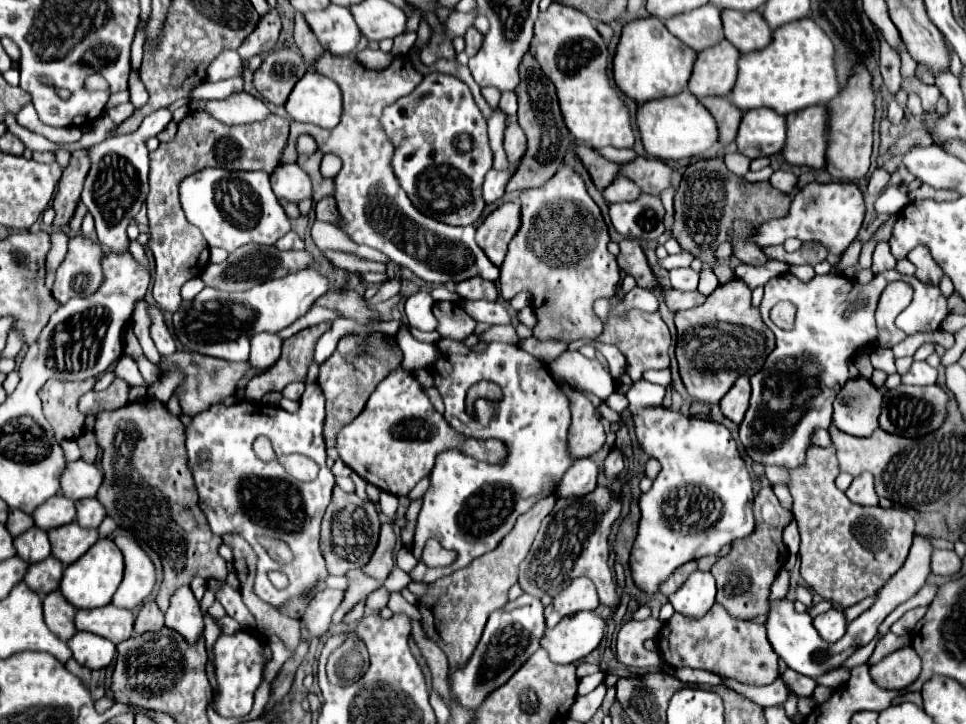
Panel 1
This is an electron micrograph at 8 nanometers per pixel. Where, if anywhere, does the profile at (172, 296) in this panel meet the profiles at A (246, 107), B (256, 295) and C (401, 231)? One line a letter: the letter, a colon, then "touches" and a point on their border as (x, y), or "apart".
A: touches (230, 123)
B: touches (178, 307)
C: touches (287, 142)

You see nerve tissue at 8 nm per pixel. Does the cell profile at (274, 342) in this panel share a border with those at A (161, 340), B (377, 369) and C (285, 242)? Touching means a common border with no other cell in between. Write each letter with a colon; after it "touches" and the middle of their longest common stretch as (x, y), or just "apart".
A: apart
B: apart
C: apart

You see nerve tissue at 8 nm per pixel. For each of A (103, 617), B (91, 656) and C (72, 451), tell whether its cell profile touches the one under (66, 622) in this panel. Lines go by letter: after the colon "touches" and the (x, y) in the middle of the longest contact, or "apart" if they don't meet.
A: touches (74, 621)
B: touches (71, 636)
C: apart

